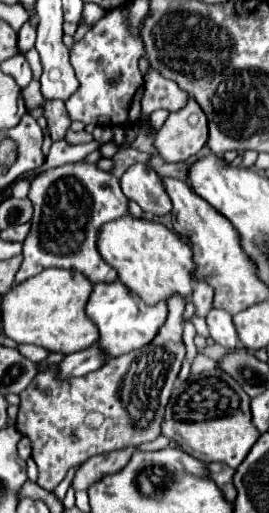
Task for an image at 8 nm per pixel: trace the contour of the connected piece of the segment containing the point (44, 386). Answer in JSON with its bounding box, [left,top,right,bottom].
[16,296,186,490]

